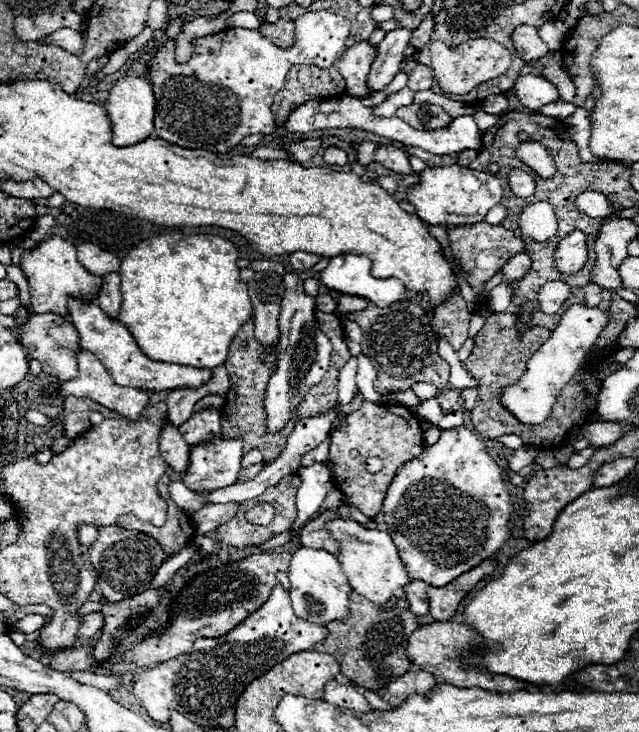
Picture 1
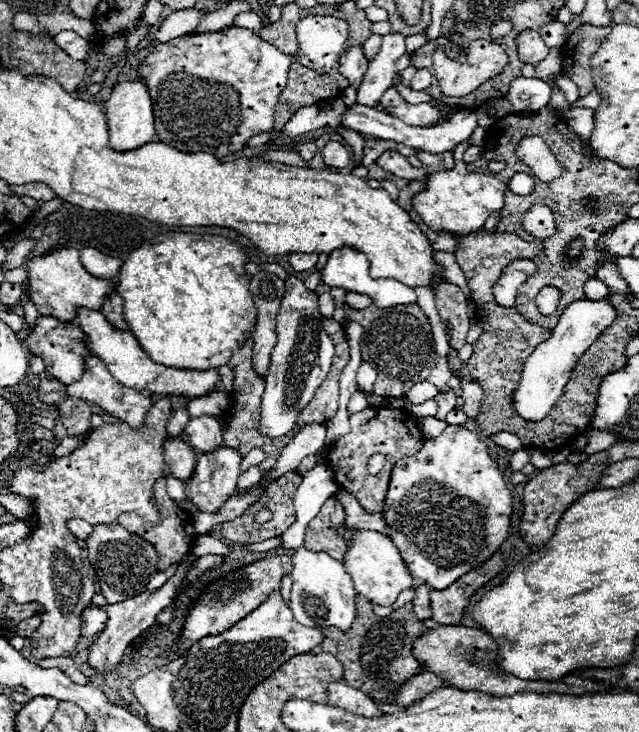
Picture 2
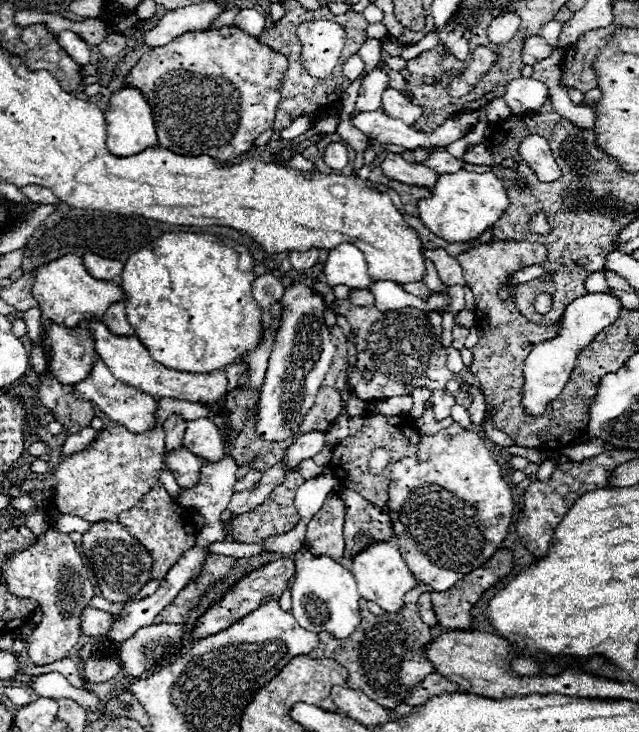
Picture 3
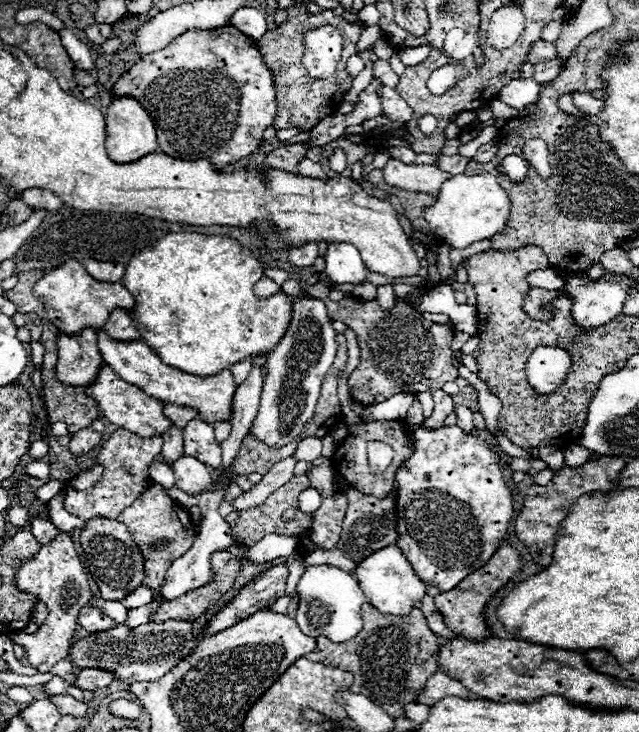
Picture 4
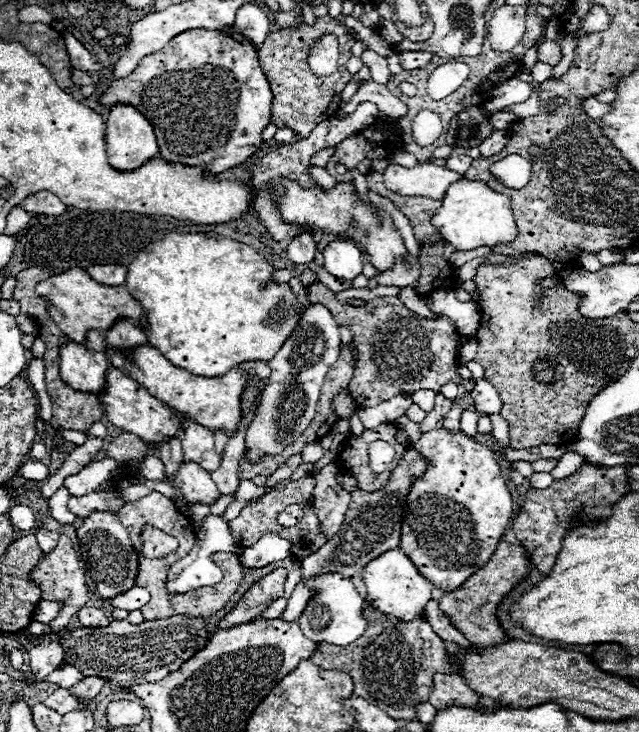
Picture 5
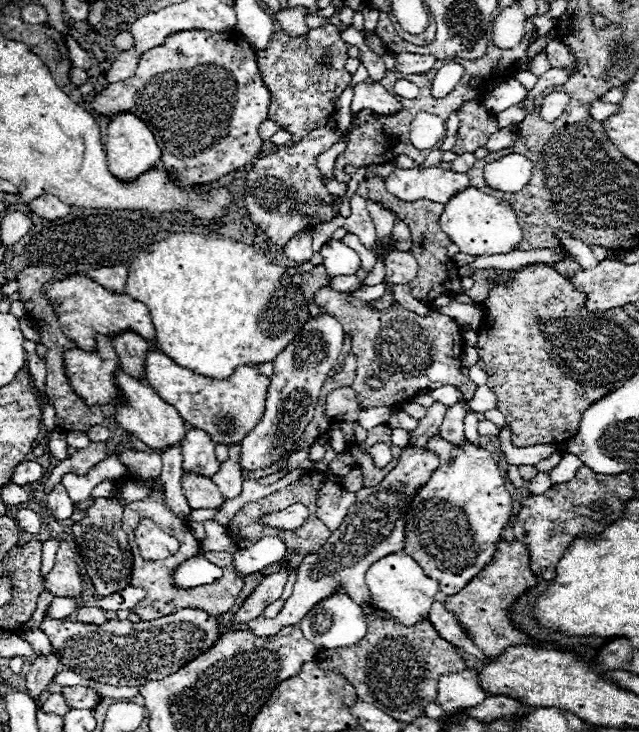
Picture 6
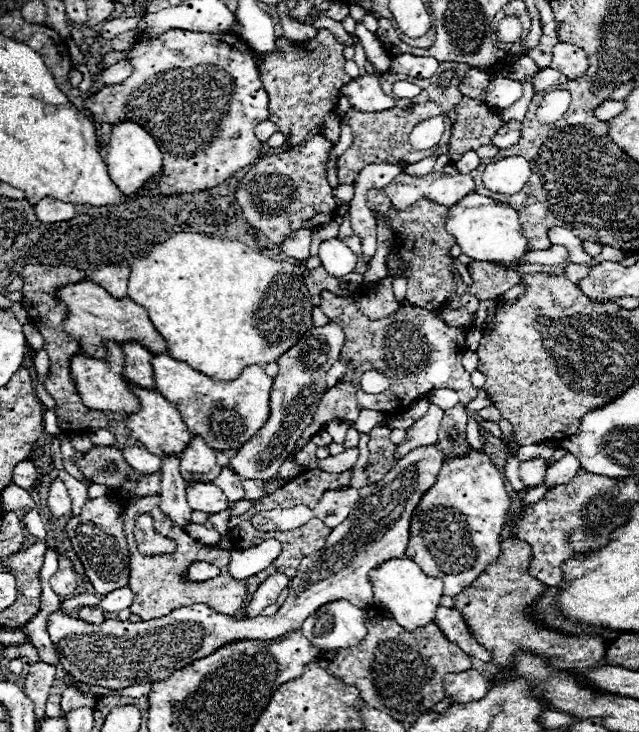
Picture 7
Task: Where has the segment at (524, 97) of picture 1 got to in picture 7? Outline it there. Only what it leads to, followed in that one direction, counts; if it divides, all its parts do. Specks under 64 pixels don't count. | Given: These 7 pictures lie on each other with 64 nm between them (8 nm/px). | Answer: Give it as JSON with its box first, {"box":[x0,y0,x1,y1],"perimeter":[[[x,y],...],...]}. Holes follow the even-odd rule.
{"box":[484,78,522,112],"perimeter":[[[494,78],[486,88],[484,104],[496,112],[512,106],[516,100],[522,98],[522,84],[510,78]]]}

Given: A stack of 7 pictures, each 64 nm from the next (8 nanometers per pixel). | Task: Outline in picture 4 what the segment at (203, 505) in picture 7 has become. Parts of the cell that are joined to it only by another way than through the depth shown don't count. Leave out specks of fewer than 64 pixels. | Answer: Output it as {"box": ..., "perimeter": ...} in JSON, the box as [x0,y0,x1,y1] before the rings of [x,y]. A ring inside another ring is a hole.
{"box":[170,454,212,494],"perimeter":[[[182,454],[176,460],[176,464],[172,464],[170,468],[174,470],[174,476],[176,476],[176,488],[180,488],[184,492],[198,494],[202,490],[208,490],[212,484],[208,466],[192,456]]]}

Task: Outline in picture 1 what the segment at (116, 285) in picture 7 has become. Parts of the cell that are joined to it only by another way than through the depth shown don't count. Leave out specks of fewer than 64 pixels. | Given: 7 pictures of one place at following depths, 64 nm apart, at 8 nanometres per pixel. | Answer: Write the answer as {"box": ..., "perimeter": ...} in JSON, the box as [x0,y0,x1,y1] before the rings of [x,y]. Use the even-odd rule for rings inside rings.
{"box":[76,242,120,276],"perimeter":[[[84,242],[76,246],[78,250],[78,260],[82,262],[82,266],[90,272],[90,274],[98,274],[104,276],[108,272],[116,272],[120,268],[120,258],[116,258],[110,252],[100,250],[98,246],[94,246],[92,242]]]}

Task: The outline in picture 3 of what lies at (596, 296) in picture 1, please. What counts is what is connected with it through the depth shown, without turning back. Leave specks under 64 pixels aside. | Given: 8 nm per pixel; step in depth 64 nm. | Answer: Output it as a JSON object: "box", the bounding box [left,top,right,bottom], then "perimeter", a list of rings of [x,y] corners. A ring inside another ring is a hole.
{"box":[586,272,610,294],"perimeter":[[[594,272],[592,276],[586,278],[586,292],[594,294],[594,292],[608,292],[610,288],[606,286],[606,280],[602,276],[602,272]]]}

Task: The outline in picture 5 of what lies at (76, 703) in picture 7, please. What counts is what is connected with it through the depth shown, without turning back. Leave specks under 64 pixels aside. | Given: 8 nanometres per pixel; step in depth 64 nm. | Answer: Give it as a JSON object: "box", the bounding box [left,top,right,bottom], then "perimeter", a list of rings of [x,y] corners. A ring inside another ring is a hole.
{"box":[70,676,108,704],"perimeter":[[[82,676],[82,680],[78,682],[78,684],[74,684],[72,688],[70,688],[70,692],[72,692],[72,696],[76,696],[82,704],[90,704],[92,702],[92,698],[104,688],[108,684],[108,680],[106,678],[100,678],[100,676]]]}

